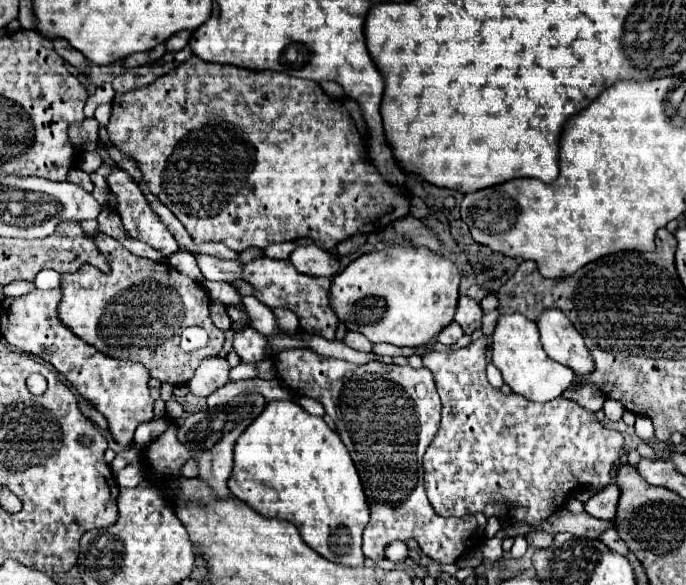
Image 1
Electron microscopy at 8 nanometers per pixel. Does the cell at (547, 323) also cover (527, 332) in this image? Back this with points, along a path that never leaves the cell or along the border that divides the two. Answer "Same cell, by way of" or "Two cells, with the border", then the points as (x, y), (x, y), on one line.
Two cells, with the border (536, 322), (540, 333), (540, 340), (546, 354), (551, 359), (570, 367), (577, 377)

